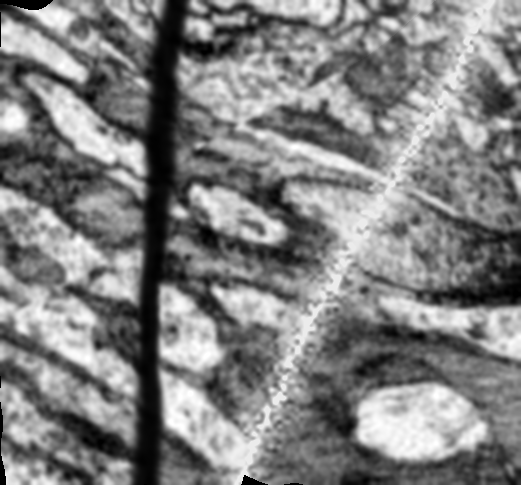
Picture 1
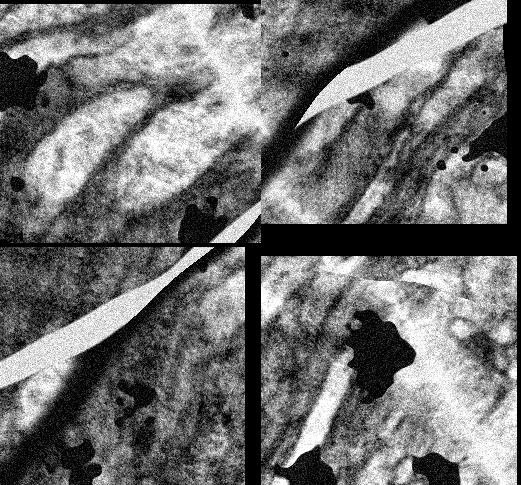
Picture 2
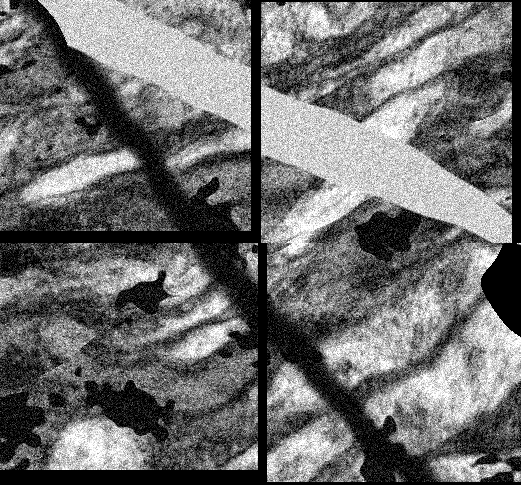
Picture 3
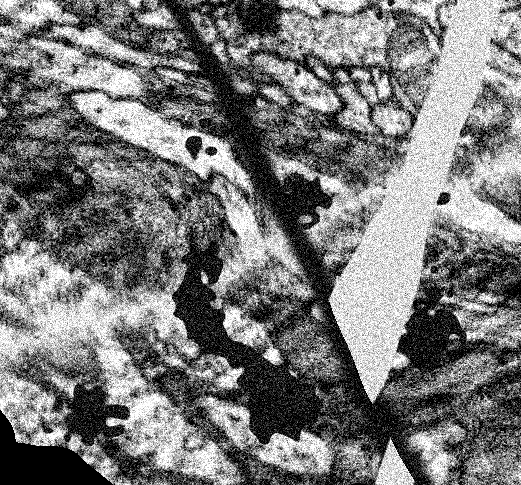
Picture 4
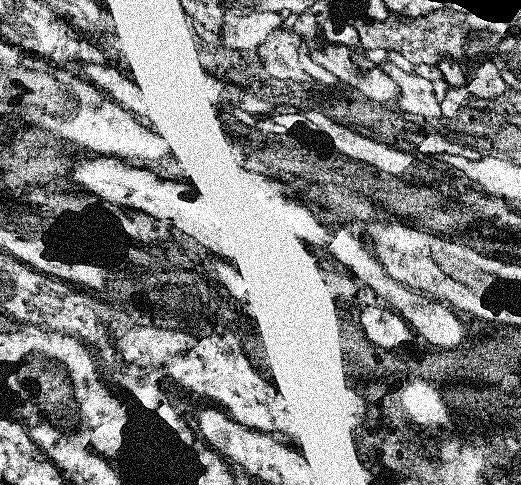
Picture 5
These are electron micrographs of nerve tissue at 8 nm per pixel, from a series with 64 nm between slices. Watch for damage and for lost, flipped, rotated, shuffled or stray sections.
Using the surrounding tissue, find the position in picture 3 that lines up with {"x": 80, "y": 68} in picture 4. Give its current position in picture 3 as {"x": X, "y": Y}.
{"x": 407, "y": 70}

